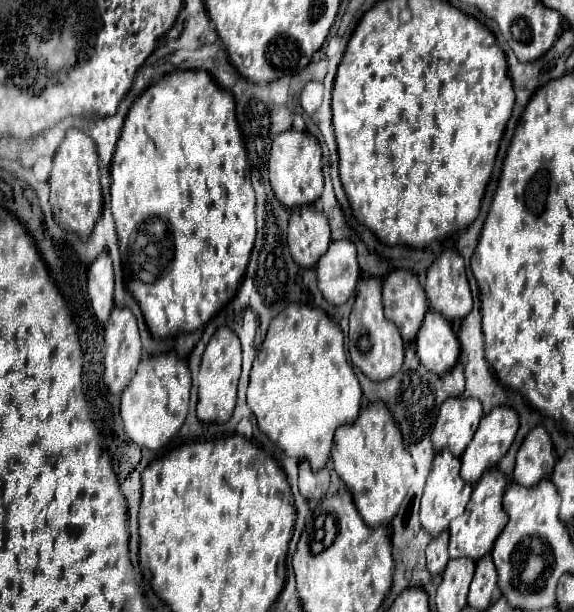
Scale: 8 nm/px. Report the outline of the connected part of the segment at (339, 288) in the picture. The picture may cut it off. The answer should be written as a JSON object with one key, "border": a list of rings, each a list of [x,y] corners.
{"border":[[[332,241],[316,265],[318,287],[328,303],[346,303],[360,279],[356,247],[350,241]]]}

